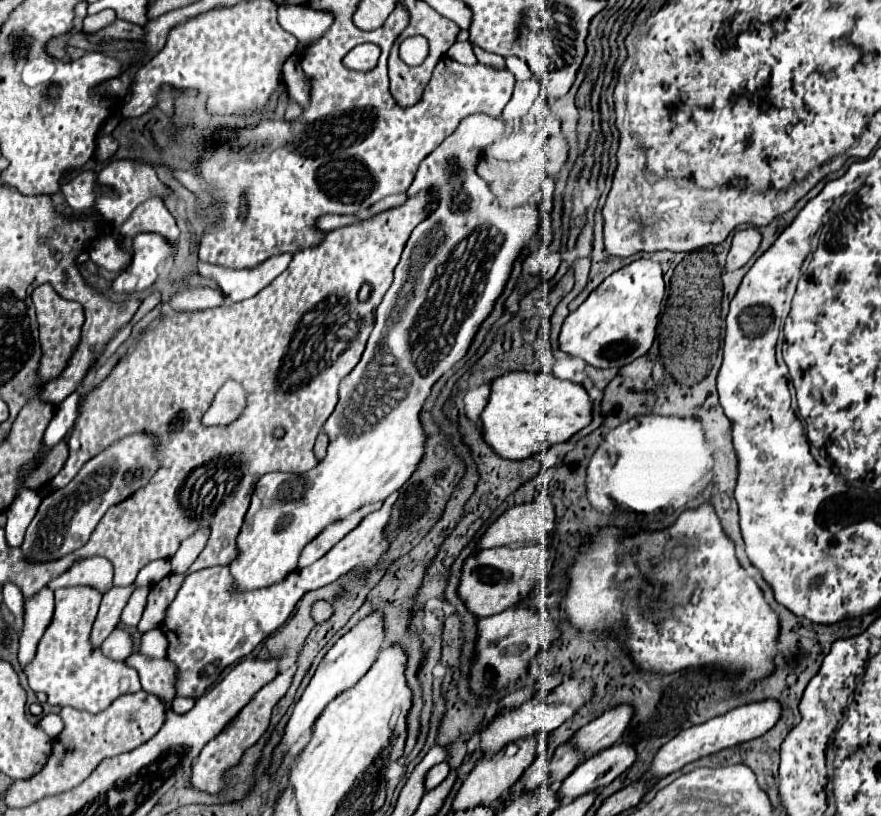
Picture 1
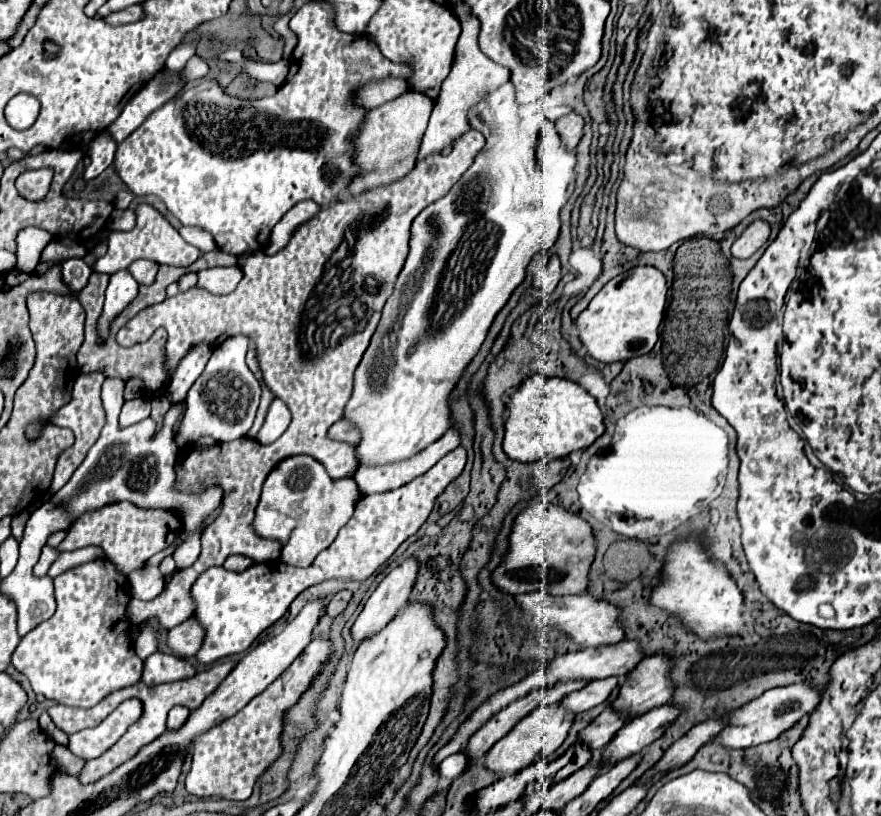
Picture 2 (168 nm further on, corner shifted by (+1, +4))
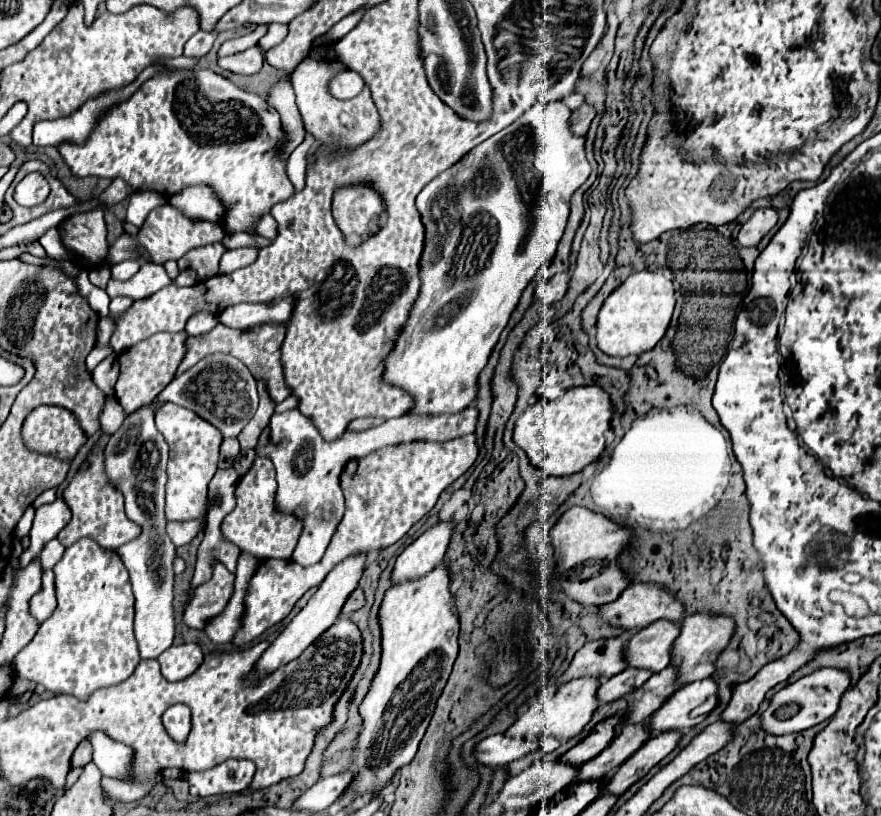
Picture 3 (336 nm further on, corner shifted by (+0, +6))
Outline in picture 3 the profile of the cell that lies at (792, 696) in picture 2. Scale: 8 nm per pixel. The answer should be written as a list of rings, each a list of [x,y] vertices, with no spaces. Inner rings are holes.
[[[836,668],[816,670],[774,694],[774,698],[768,702],[768,706],[762,712],[762,728],[772,734],[790,734],[812,728],[834,716],[840,698],[848,690],[848,686],[850,686],[850,674],[846,670],[836,670]]]

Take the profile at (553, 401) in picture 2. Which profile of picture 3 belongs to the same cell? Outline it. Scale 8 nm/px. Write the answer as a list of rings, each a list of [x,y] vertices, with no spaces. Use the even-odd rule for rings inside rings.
[[[598,386],[570,388],[558,400],[540,400],[530,406],[514,428],[514,442],[528,454],[530,462],[536,464],[550,476],[572,476],[582,472],[588,464],[596,462],[606,448],[606,430],[614,416],[610,396]]]

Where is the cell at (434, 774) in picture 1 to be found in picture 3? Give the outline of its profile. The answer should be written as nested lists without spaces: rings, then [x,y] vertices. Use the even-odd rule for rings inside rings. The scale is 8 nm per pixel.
[[[494,734],[482,740],[476,746],[476,760],[482,764],[490,766],[506,766],[532,750],[540,748],[540,738],[538,740],[522,740],[522,738],[510,738],[504,734]]]

